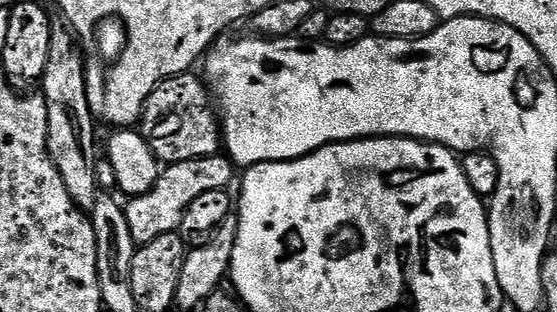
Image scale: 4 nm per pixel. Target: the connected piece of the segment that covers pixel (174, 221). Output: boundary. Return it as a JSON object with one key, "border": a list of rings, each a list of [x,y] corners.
{"border":[[[225,155],[187,159],[183,163],[165,165],[151,191],[130,197],[124,202],[127,225],[135,245],[140,247],[151,243],[151,239],[159,239],[159,235],[178,232],[185,209],[191,207],[191,203],[195,203],[195,199],[199,199],[199,195],[204,195],[206,191],[228,190],[233,181],[233,172],[235,166]]]}

